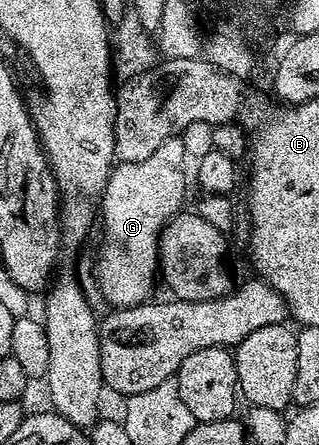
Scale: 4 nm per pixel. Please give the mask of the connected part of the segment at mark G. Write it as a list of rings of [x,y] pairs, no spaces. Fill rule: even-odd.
[[[184,138],[163,141],[151,157],[130,163],[118,162],[109,172],[109,180],[99,204],[99,223],[105,226],[105,240],[97,255],[97,287],[110,306],[134,307],[150,302],[153,282],[159,279],[159,256],[157,245],[161,242],[161,230],[166,223],[186,206],[185,203],[185,154]]]

